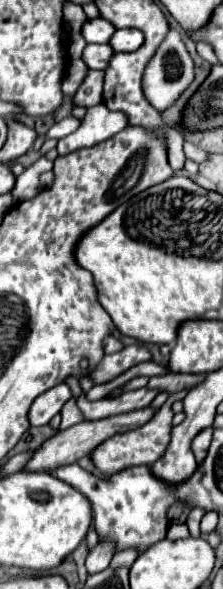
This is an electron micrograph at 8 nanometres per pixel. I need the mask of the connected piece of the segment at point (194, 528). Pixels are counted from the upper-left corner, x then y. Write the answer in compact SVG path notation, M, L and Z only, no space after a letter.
M193 510L187 517L186 524L193 538L199 538L199 536L201 536L200 522L203 514L205 514L205 512L201 512L201 510Z

